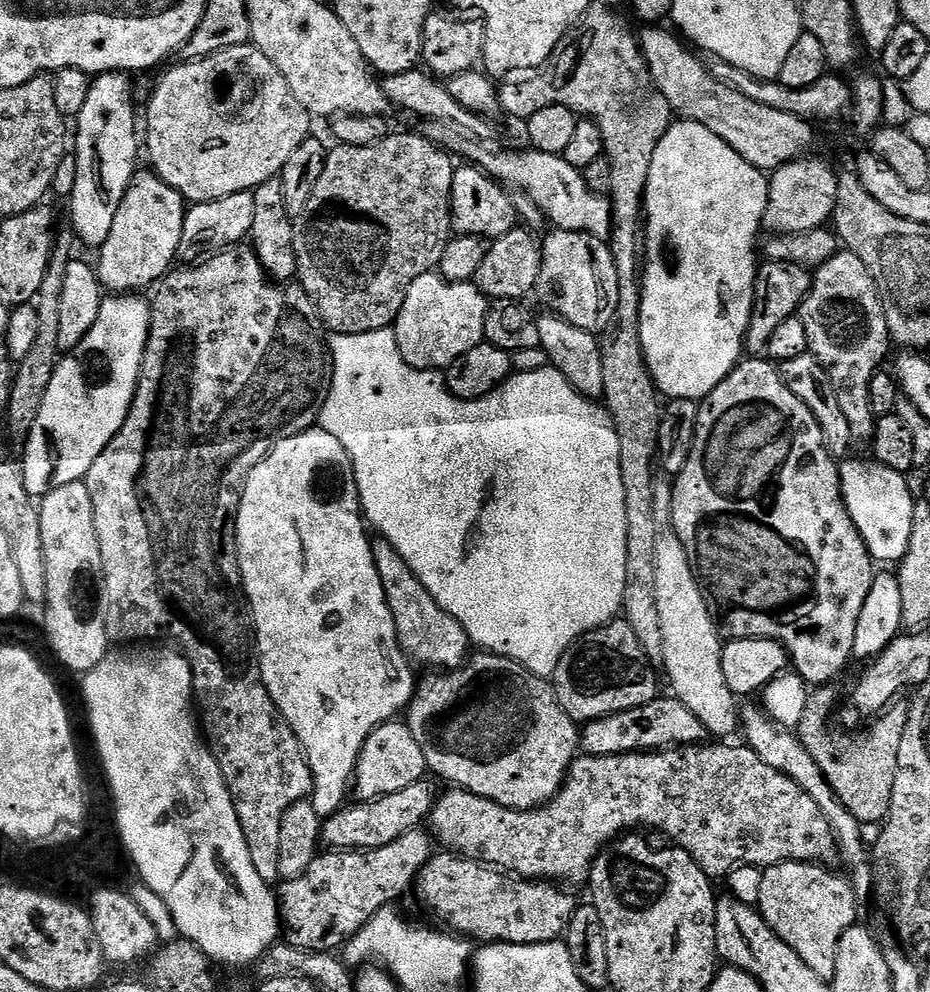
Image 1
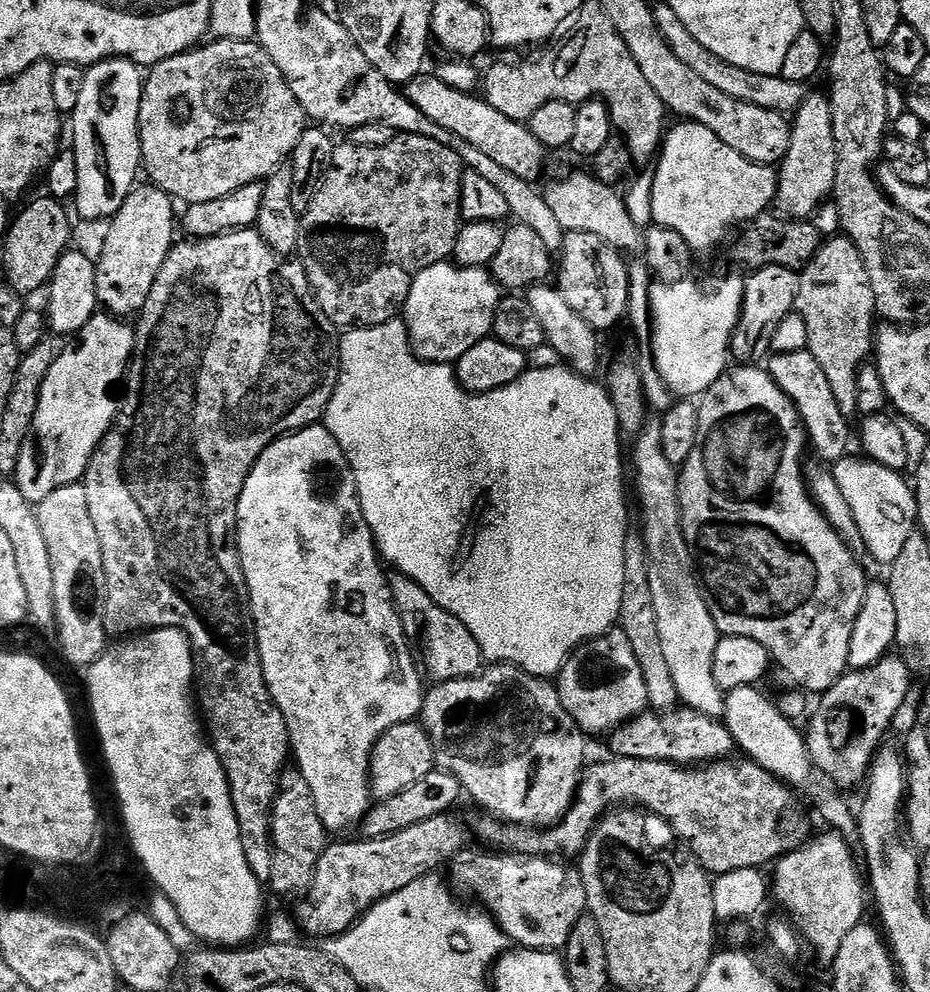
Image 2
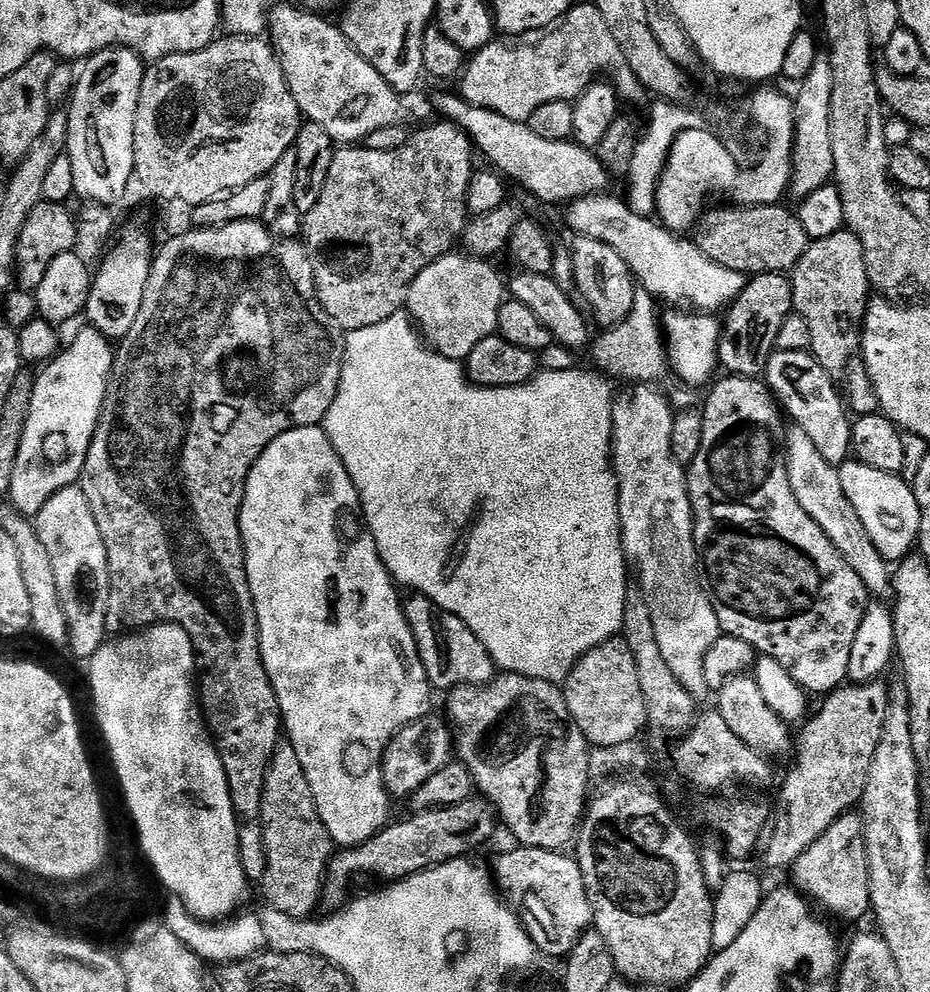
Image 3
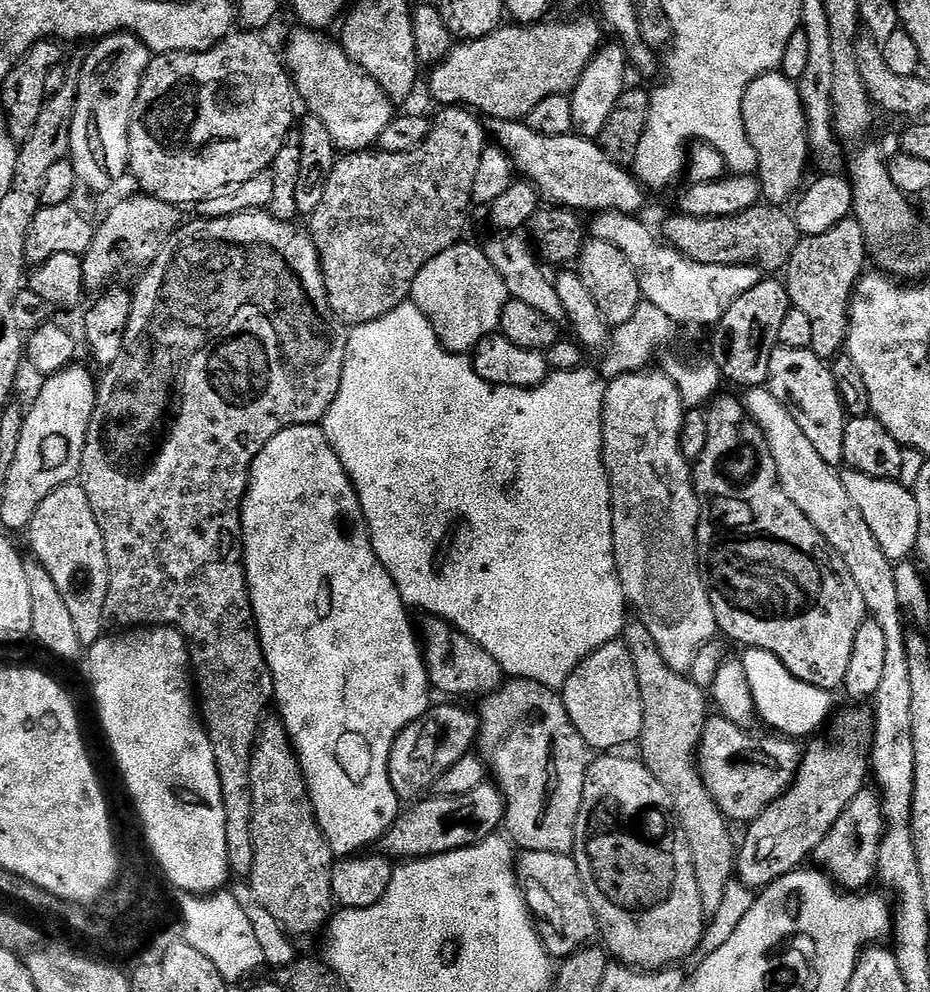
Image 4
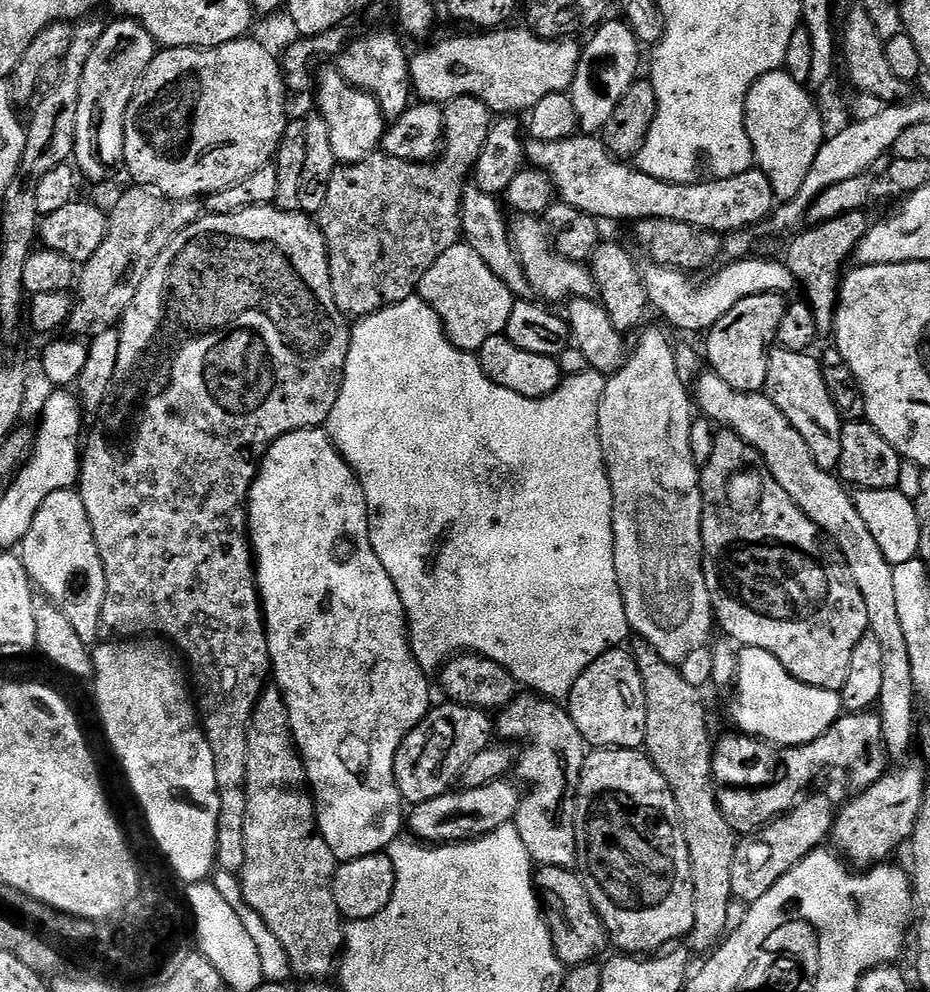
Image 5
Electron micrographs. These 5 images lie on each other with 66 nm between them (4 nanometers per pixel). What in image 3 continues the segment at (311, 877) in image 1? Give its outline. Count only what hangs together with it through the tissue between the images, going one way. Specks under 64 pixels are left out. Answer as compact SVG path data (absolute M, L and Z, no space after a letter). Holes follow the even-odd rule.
M483 798L458 802L449 808L413 811L411 815L397 824L396 821L389 823L373 840L359 844L357 848L343 849L329 863L322 897L325 909L339 910L344 907L349 899L348 883L355 876L377 876L384 880L380 882L395 882L451 860L471 857L476 854L472 852L478 851L495 834L496 824L498 828L495 808Z

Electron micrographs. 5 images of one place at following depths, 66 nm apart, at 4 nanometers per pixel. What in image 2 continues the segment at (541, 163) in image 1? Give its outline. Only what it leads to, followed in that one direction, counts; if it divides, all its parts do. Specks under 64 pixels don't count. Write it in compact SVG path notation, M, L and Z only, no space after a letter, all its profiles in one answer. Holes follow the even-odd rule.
M585 172L564 176L548 189L543 189L544 200L549 204L551 213L558 218L559 225L565 232L594 234L594 238L602 238L602 242L617 250L638 247L642 232L637 221L626 210L624 196L616 193L619 191L613 185L598 182L595 175Z

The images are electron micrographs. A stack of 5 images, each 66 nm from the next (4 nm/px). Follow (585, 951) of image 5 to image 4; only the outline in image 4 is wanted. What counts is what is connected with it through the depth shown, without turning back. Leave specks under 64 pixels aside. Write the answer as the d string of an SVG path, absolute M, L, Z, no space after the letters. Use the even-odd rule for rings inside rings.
M521 851L514 867L520 891L524 893L524 901L528 903L528 911L532 914L540 941L544 943L549 956L573 956L580 948L589 947L595 941L592 940L595 936L597 939L596 911L590 906L578 866L569 853Z

